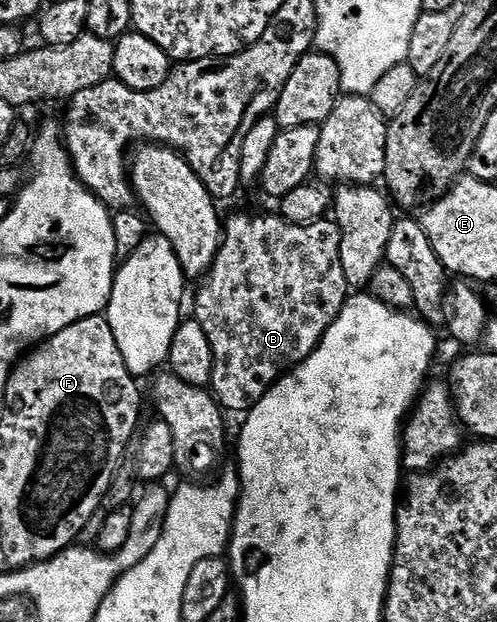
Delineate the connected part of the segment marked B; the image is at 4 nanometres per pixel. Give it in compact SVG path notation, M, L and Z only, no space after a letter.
M235 214L231 219L224 221L221 226L219 251L217 252L211 269L198 283L199 291L195 294L194 321L201 324L205 336L209 336L209 348L213 348L213 376L211 377L210 393L224 411L240 410L246 412L252 406L256 406L269 392L269 388L289 370L295 369L302 364L319 346L325 332L337 320L341 308L349 297L349 287L345 280L345 268L341 268L341 238L339 236L339 224L334 220L324 220L313 224L293 224L287 222L281 216L271 214L259 214L254 218L251 214Z

